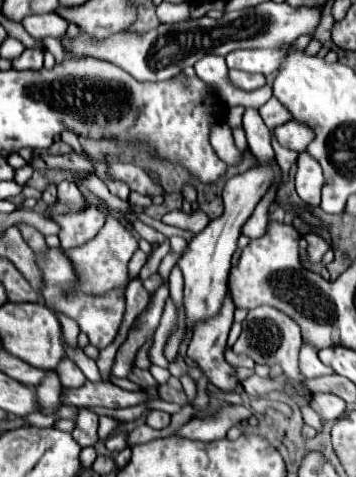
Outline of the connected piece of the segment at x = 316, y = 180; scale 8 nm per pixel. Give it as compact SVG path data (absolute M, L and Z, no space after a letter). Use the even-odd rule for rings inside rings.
M310 154L298 156L296 170L296 192L308 206L320 204L320 192L324 186L324 176L320 164Z

